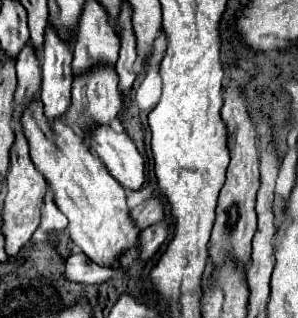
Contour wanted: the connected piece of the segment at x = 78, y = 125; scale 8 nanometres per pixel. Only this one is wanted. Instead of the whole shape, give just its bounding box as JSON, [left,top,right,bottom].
[66,67,120,137]

